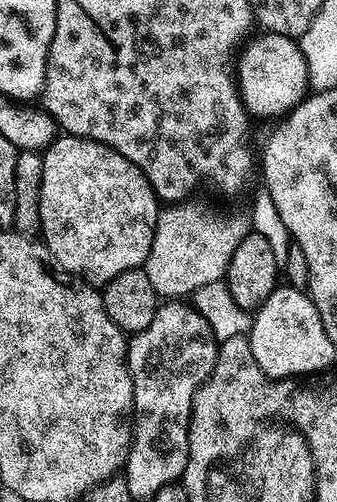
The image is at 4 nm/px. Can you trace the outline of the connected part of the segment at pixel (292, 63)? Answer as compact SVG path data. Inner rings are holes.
M265 32L243 48L238 59L239 95L247 112L254 117L277 117L297 106L309 90L307 65L299 44L286 35Z

